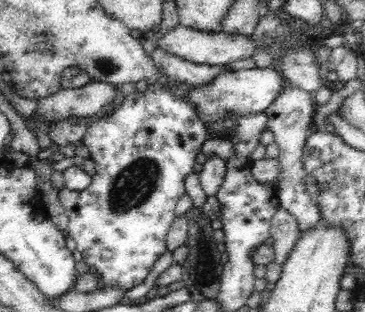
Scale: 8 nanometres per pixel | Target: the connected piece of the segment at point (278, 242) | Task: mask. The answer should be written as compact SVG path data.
M279 206L272 217L270 236L274 239L274 262L283 265L297 243L300 231L293 214Z

